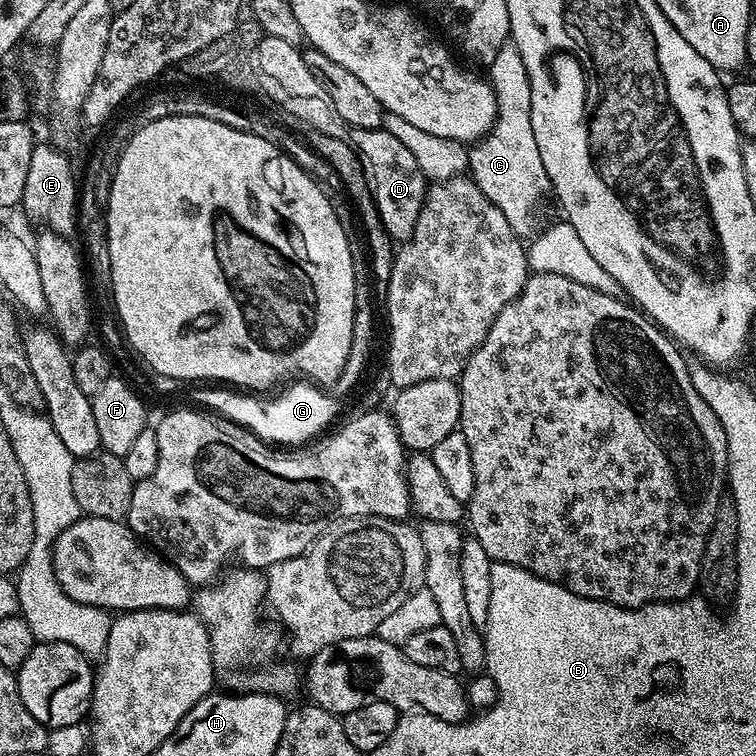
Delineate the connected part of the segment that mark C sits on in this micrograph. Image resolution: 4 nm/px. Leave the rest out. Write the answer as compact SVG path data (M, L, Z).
M511 42L498 50L486 72L496 99L496 120L487 136L475 141L469 151L467 171L478 190L482 190L482 194L486 194L486 198L506 214L510 230L521 238L528 238L538 228L532 211L543 202L544 195L549 195L552 186L546 166L542 166L542 154L538 154L534 126L530 126L530 74L526 74L526 62L522 62L522 54L518 54Z

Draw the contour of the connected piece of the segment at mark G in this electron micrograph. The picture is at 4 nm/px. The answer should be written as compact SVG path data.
M296 380L287 385L288 390L271 400L260 402L257 395L222 386L196 386L190 396L195 405L210 409L254 433L265 443L276 446L300 446L317 437L336 416L338 402L324 394L323 389L305 380Z

